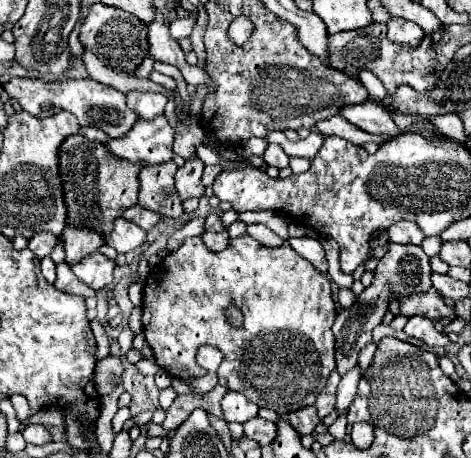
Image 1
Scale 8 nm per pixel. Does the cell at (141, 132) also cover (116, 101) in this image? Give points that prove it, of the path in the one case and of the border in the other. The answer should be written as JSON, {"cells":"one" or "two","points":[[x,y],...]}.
{"cells":"two","points":[[109,140],[127,136],[127,134],[131,132],[132,127],[134,127],[134,125],[139,121],[139,119]]}

